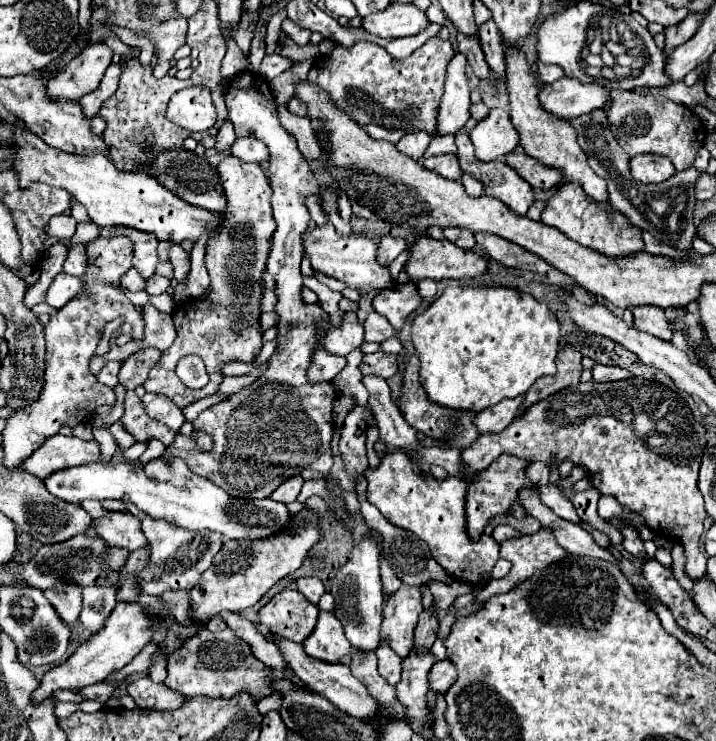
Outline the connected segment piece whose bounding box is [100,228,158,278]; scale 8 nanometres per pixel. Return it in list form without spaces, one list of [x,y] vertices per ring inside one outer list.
[[[100,228],[102,238],[112,238],[112,236],[128,236],[134,246],[134,258],[132,266],[144,276],[150,278],[154,274],[156,262],[158,262],[158,240],[156,236],[148,236],[146,232],[136,232],[134,228]]]

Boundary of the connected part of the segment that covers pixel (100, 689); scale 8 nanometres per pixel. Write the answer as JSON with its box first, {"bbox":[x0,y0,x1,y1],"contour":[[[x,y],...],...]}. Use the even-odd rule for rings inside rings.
{"bbox":[78,682,118,704],"contour":[[[100,682],[100,684],[92,684],[92,686],[88,686],[88,688],[78,690],[78,694],[80,694],[84,700],[98,700],[98,702],[104,704],[104,702],[112,696],[112,692],[114,692],[116,686],[118,686],[118,684],[104,684],[104,682]]]}

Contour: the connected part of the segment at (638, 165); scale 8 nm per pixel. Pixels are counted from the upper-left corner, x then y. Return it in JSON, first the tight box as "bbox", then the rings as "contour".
{"bbox":[630,154,676,182],"contour":[[[644,154],[644,156],[634,156],[630,158],[630,172],[632,178],[638,182],[664,182],[668,180],[676,170],[672,166],[672,162],[664,156],[652,156],[652,154]]]}

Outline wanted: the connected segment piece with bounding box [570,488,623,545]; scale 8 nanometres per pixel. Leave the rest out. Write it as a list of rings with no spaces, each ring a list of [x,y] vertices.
[[[588,488],[584,492],[570,494],[570,500],[572,500],[581,520],[607,535],[611,544],[622,543],[623,537],[618,529],[599,516],[597,512],[598,498],[600,498],[600,492],[596,488]]]

